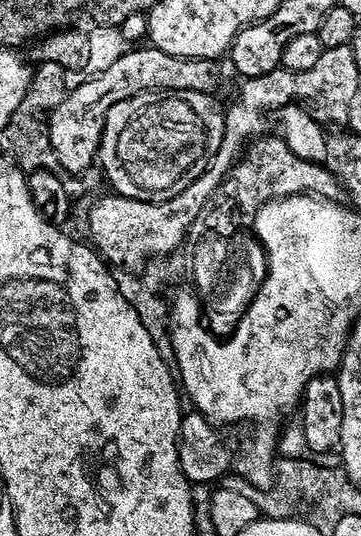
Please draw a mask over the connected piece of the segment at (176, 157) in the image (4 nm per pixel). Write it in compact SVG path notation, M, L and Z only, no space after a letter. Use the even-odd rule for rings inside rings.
M162 89L139 93L122 103L114 103L114 107L110 107L104 117L104 134L98 154L98 165L104 168L109 183L116 188L113 190L121 197L139 201L168 201L173 195L173 189L189 176L188 169L195 170L196 161L205 160L206 123L198 123L200 116L199 112L190 113L184 101L162 99Z

